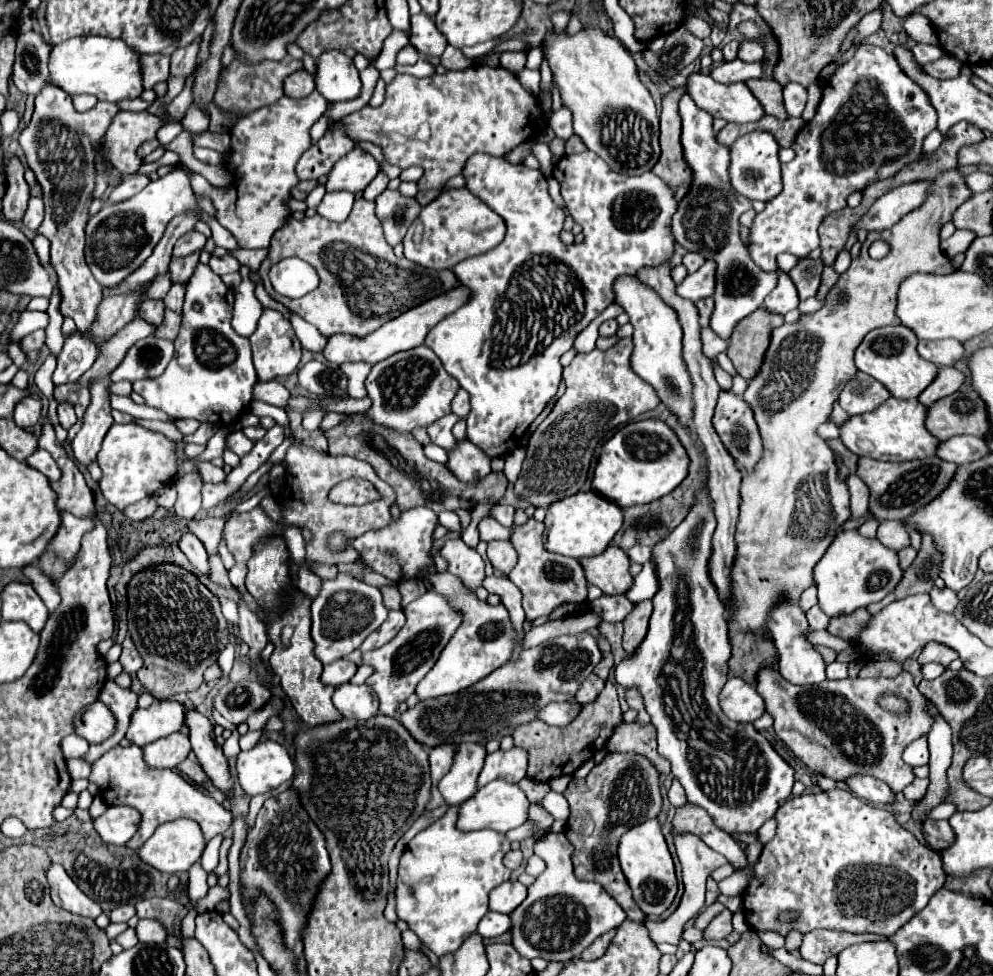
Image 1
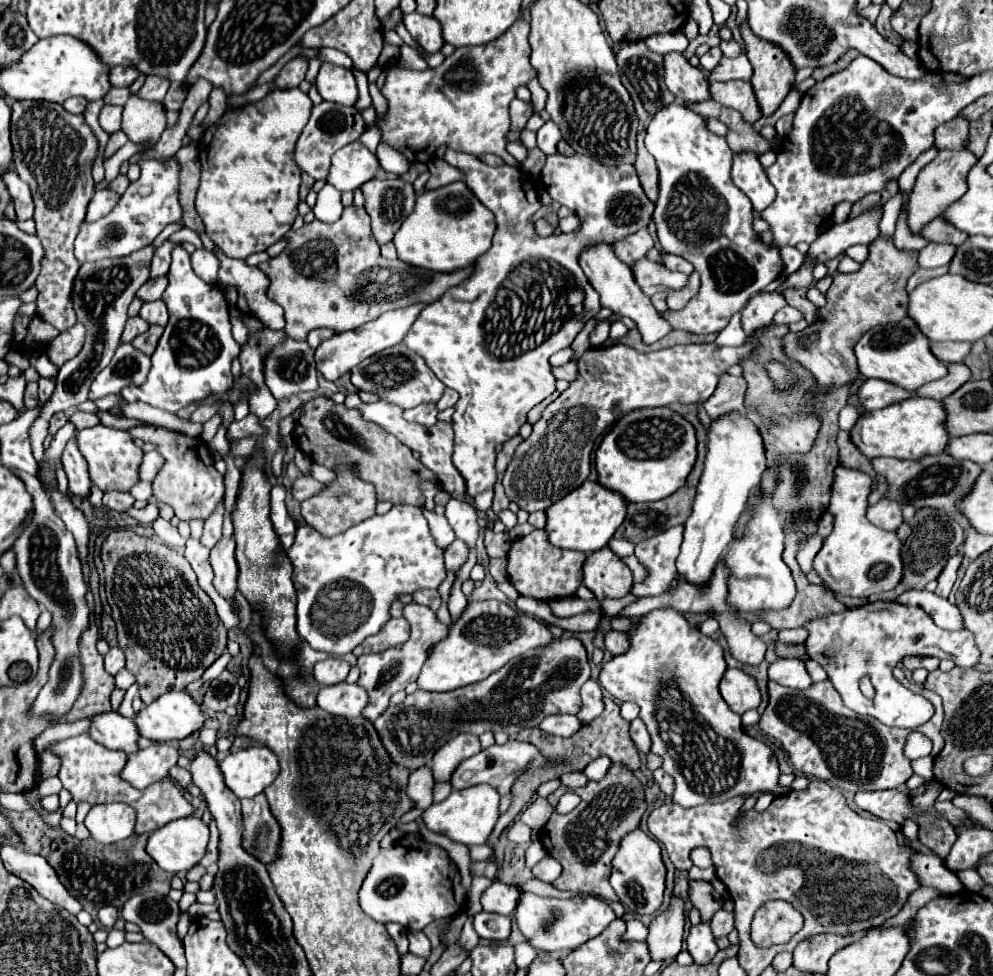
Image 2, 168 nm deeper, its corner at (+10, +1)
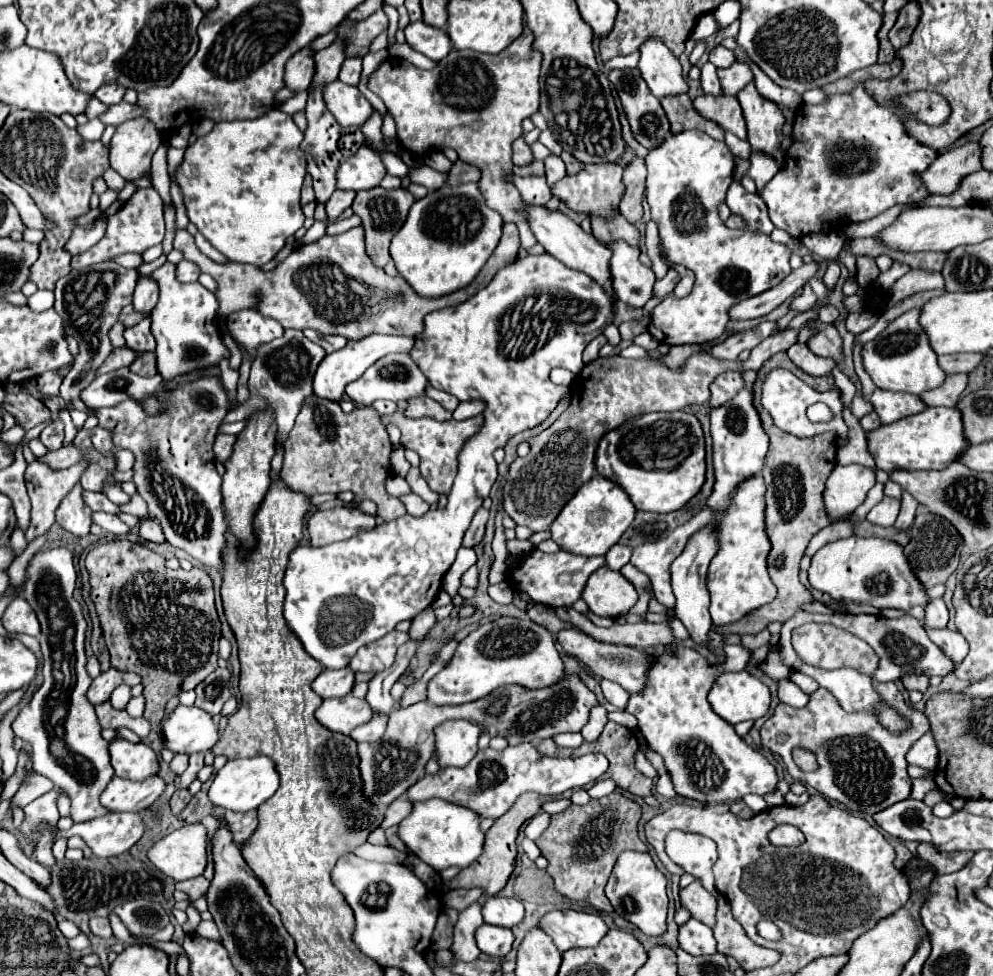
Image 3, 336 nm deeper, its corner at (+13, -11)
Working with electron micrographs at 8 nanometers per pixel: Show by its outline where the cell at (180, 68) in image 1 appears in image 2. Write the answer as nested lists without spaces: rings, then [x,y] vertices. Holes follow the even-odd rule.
[[[146,75],[146,83],[140,89],[140,97],[142,99],[150,99],[150,101],[162,101],[166,91],[170,87],[170,81],[160,77],[160,75]]]

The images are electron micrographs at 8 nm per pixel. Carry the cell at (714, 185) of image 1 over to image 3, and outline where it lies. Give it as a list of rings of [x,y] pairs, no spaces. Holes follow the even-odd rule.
[[[683,131],[679,135],[669,135],[661,147],[649,151],[647,155],[647,201],[651,205],[651,219],[655,219],[659,225],[661,245],[673,263],[685,265],[695,273],[695,285],[687,297],[665,299],[655,307],[649,323],[649,333],[659,343],[685,345],[717,339],[717,335],[725,331],[727,311],[733,303],[775,287],[791,271],[791,249],[785,243],[775,243],[769,235],[763,233],[727,229],[719,219],[717,205],[725,201],[725,193],[733,181],[733,169],[735,161],[727,145],[711,139],[703,131]]]

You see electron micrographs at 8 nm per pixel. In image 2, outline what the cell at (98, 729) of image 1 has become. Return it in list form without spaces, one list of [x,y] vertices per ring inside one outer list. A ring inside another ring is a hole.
[[[108,711],[108,713],[98,713],[92,717],[92,725],[88,735],[108,747],[108,749],[120,749],[126,753],[134,753],[138,751],[138,731],[134,725],[134,719],[126,719],[122,715],[118,715],[116,711]]]

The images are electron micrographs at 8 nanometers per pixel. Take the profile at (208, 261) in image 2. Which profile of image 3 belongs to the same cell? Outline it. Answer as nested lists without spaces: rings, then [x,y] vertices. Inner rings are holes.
[[[183,259],[183,261],[177,263],[175,275],[177,275],[179,281],[183,281],[183,283],[191,283],[191,281],[197,281],[197,277],[201,275],[201,269],[199,269],[195,263]]]

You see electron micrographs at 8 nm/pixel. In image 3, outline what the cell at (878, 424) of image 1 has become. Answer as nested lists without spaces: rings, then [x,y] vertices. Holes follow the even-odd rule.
[[[927,407],[917,415],[899,419],[891,425],[881,425],[869,433],[867,443],[877,467],[887,473],[895,469],[945,469],[969,447],[969,441],[963,433],[961,411],[957,407]]]

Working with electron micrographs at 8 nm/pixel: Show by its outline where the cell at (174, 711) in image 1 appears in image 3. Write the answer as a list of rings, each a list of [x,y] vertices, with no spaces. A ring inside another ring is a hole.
[[[179,705],[165,721],[163,739],[165,747],[175,753],[205,753],[219,741],[219,729],[215,727],[211,713],[195,705]]]

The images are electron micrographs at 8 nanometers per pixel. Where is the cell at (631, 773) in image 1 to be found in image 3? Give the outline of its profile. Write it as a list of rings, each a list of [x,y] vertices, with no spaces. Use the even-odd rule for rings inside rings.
[[[611,793],[603,799],[591,799],[587,805],[571,805],[567,811],[551,817],[549,829],[537,839],[543,857],[547,857],[547,873],[555,879],[555,889],[577,901],[587,901],[599,911],[611,913],[613,905],[605,895],[605,885],[617,857],[623,851],[647,851],[647,845],[637,835],[637,823],[641,819],[641,807],[623,797]]]

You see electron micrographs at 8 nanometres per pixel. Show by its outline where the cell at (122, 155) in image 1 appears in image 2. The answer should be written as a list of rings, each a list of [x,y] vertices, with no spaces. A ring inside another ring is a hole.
[[[106,105],[100,111],[100,127],[112,135],[112,133],[120,131],[120,125],[122,125],[122,107]]]

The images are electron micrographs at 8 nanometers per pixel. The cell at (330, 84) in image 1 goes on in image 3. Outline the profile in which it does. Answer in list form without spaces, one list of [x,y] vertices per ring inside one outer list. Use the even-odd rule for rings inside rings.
[[[333,81],[325,87],[325,103],[341,127],[361,127],[373,115],[373,107],[365,95],[357,87],[341,81]]]

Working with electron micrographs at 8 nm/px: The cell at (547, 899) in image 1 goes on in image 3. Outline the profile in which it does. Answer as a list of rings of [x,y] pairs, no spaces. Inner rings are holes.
[[[571,909],[551,911],[539,925],[553,937],[553,943],[561,953],[573,947],[595,947],[607,933],[607,925],[599,915]]]

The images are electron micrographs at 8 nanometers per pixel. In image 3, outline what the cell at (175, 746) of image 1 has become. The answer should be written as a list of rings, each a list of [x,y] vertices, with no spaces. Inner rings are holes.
[[[159,775],[133,783],[129,779],[113,777],[107,789],[101,793],[101,805],[109,811],[145,811],[163,793],[165,783]]]

